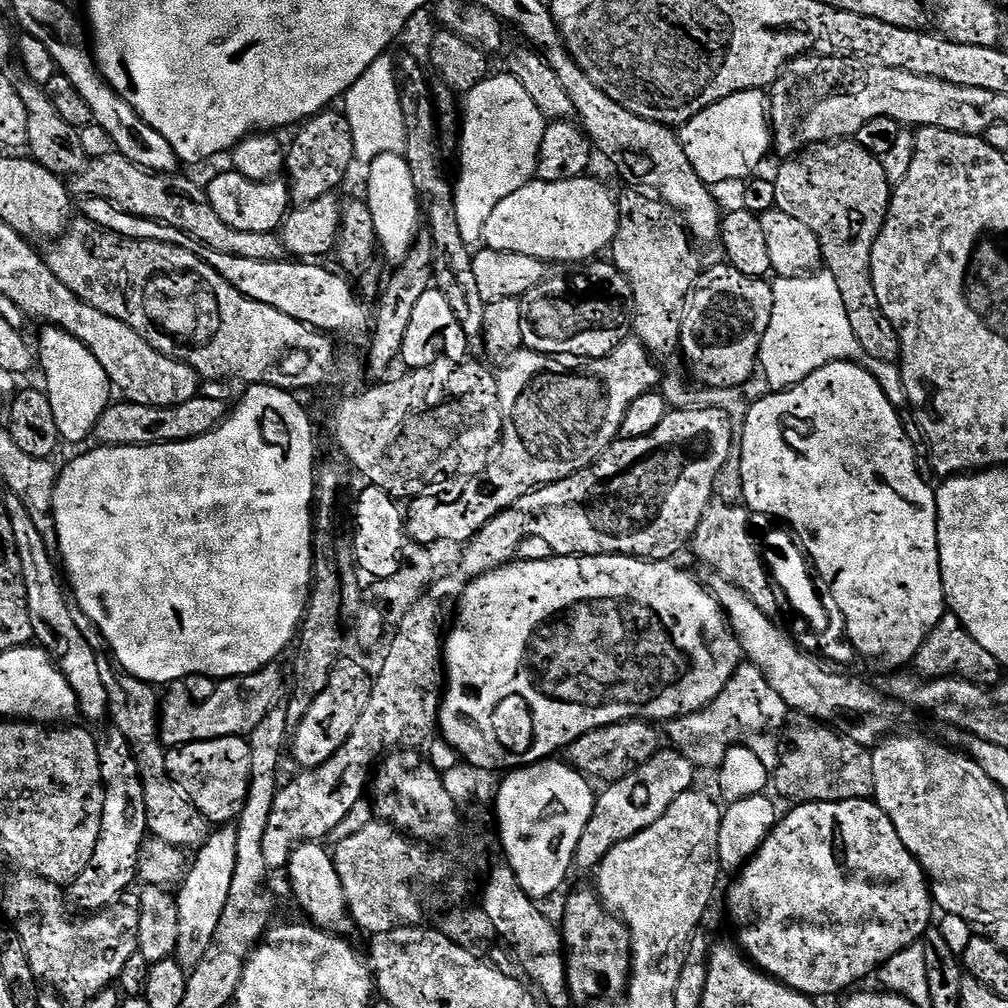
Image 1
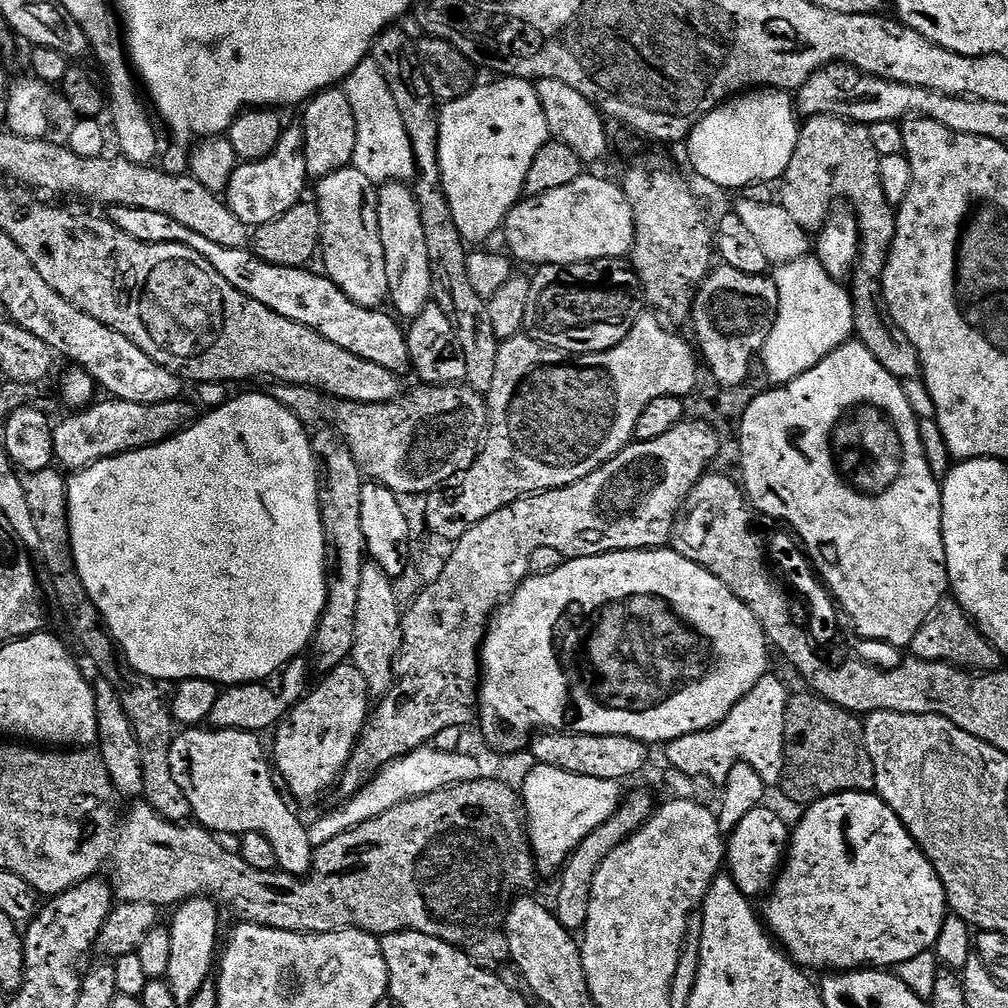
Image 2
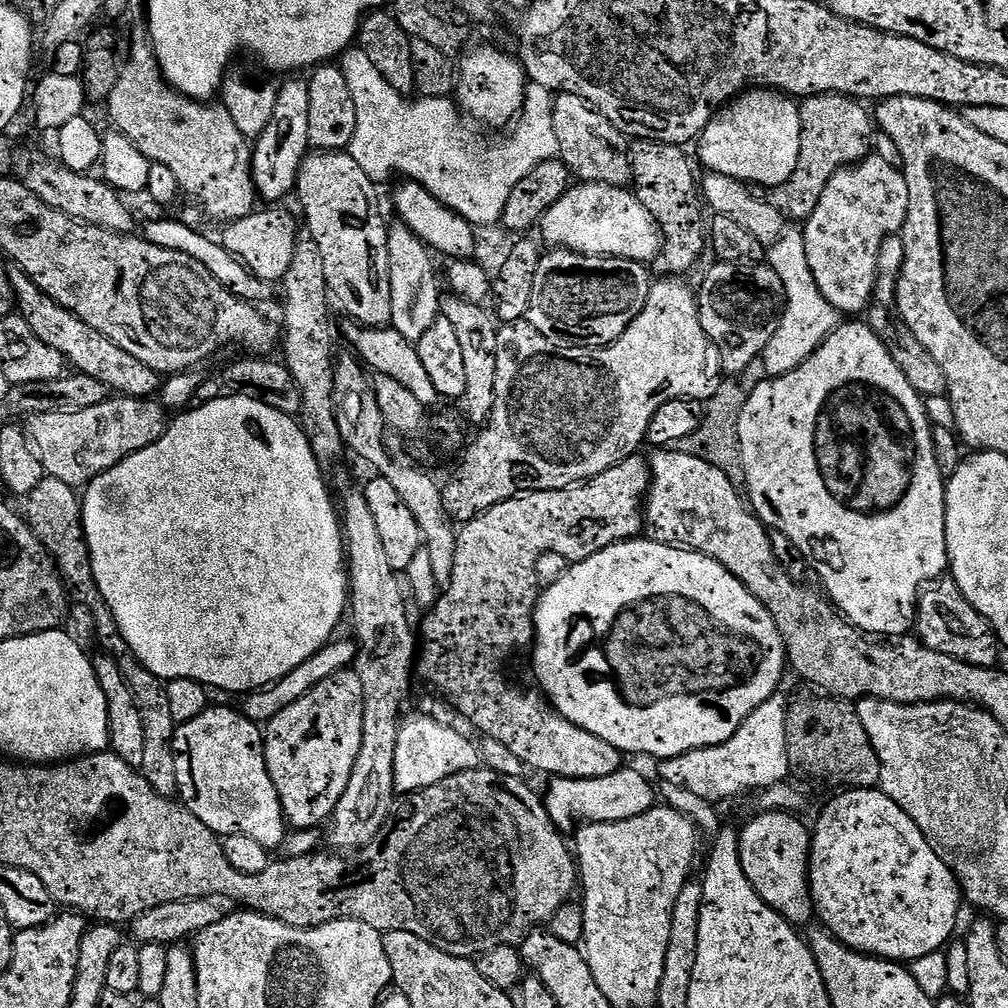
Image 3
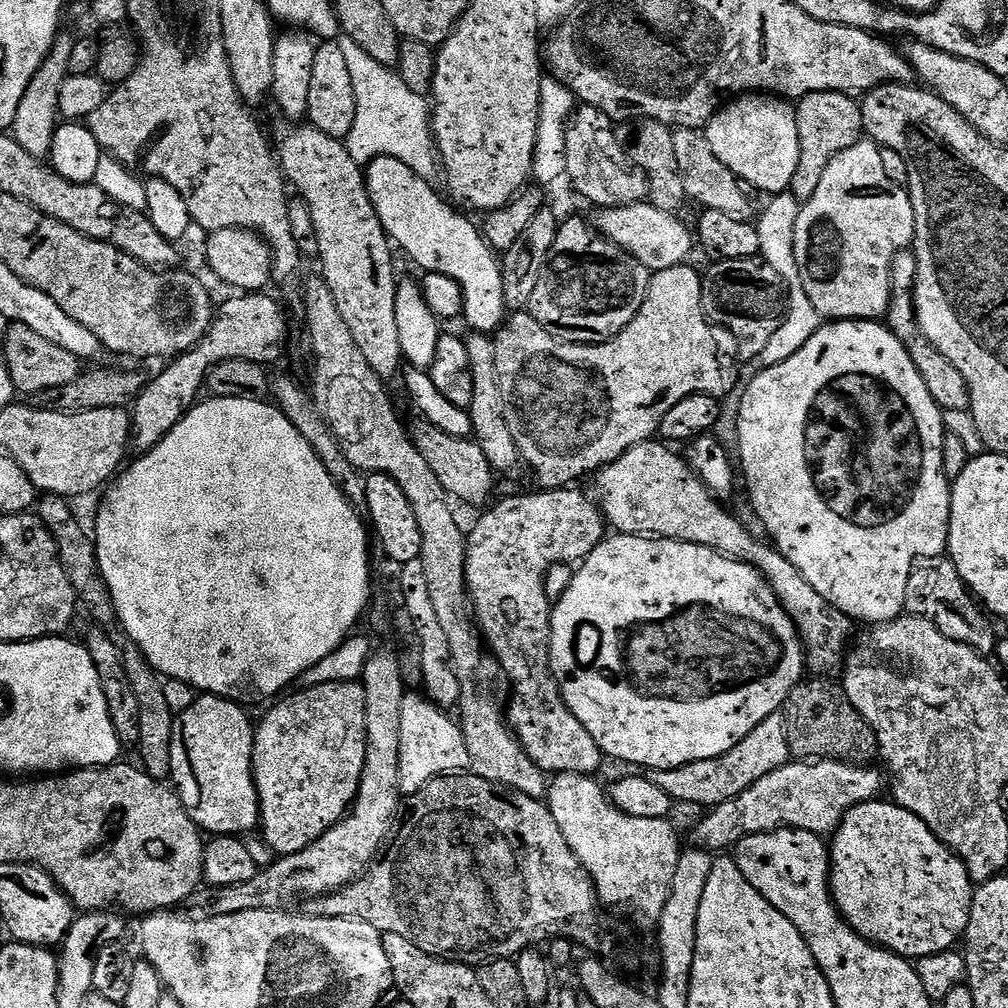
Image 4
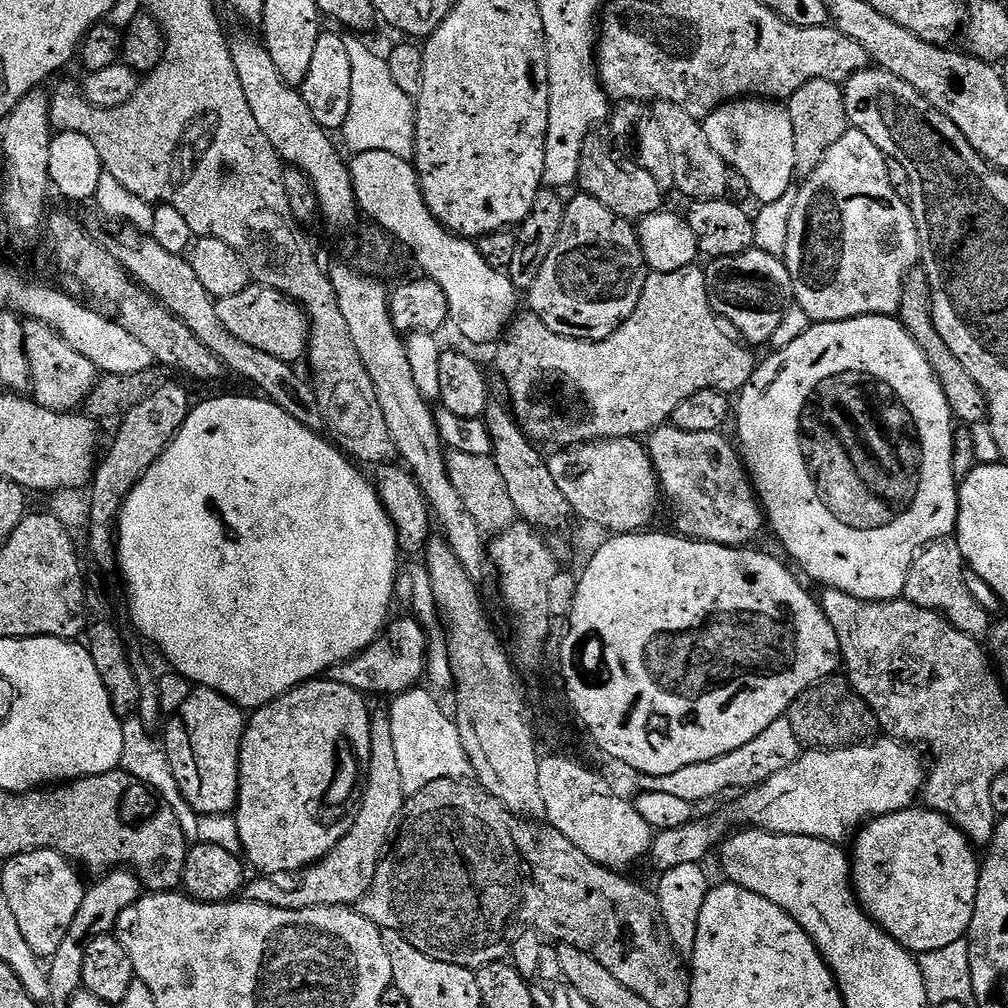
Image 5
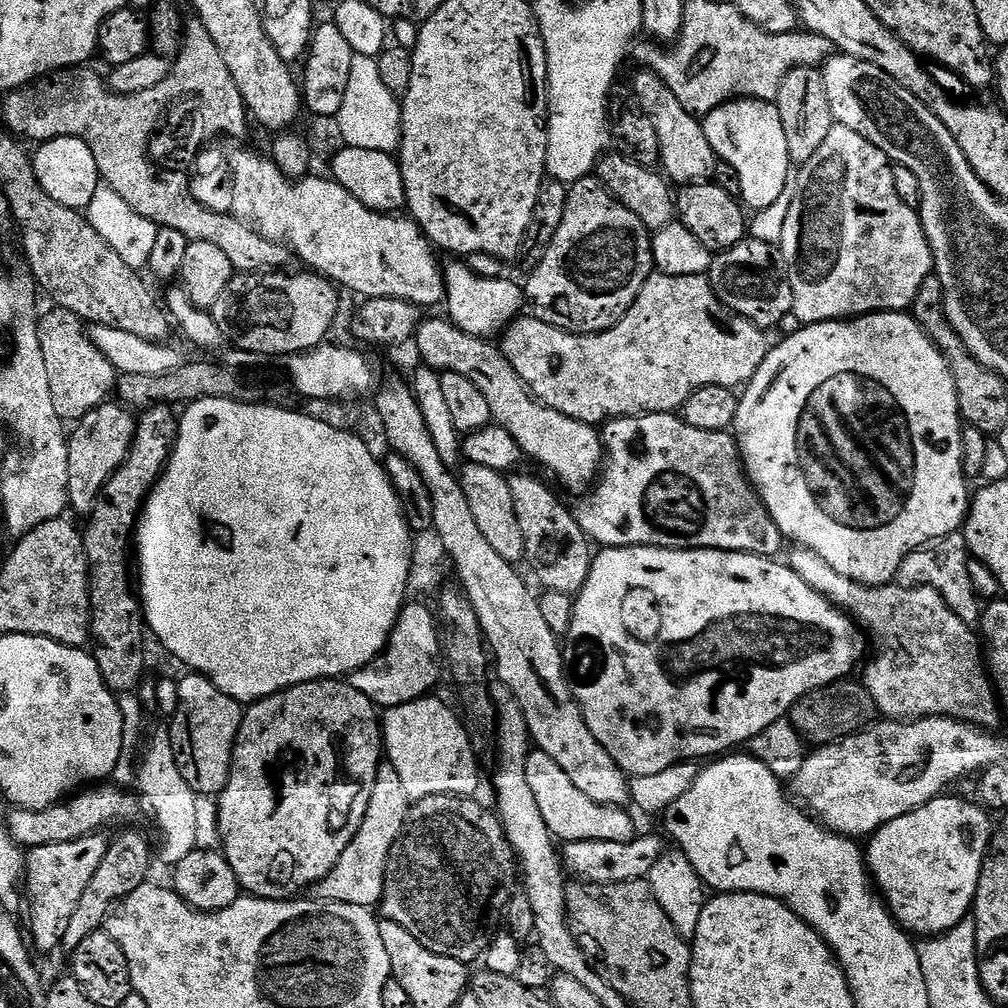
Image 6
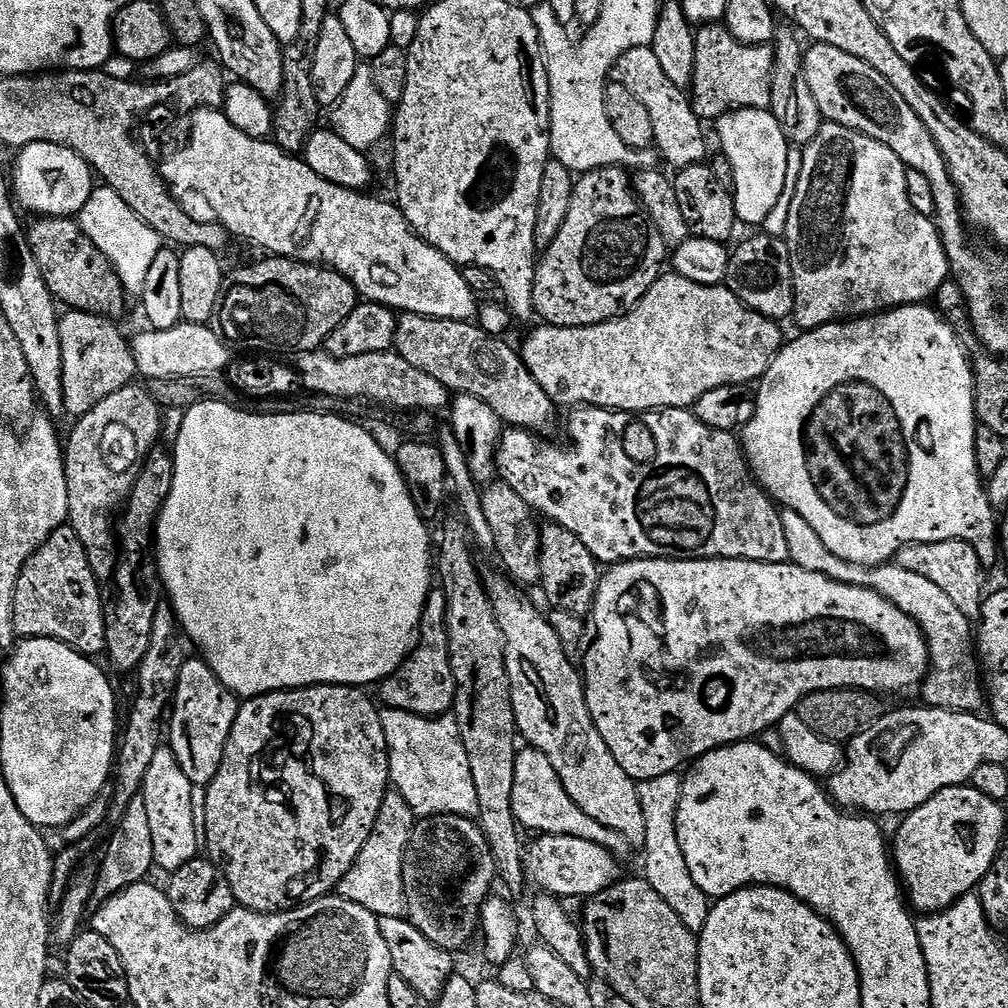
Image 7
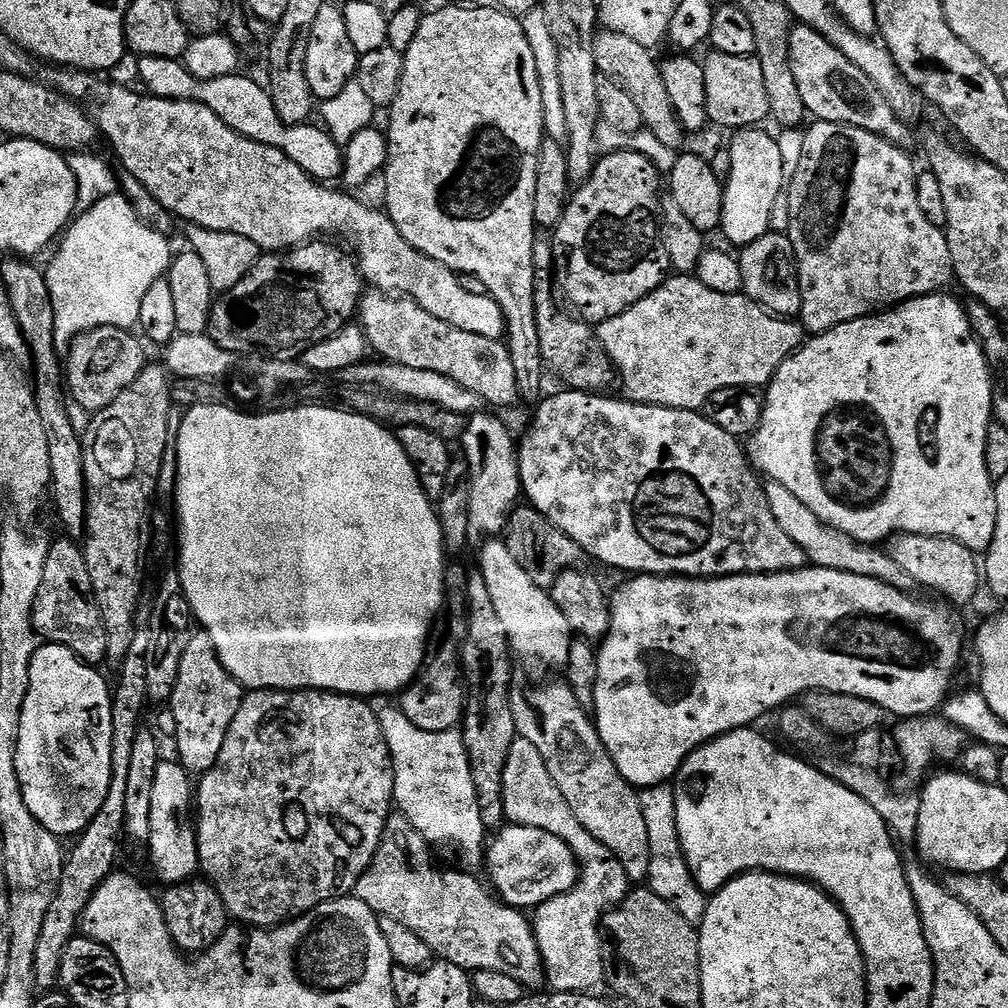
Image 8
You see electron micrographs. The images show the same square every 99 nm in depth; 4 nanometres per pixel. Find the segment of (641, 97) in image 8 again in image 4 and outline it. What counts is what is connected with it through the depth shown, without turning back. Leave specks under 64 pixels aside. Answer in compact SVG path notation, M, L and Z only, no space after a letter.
M678 128L673 131L674 154L678 157L678 174L682 174L684 195L689 201L700 204L701 209L719 210L729 218L751 221L752 204L748 201L745 185L710 150L707 135L698 128Z

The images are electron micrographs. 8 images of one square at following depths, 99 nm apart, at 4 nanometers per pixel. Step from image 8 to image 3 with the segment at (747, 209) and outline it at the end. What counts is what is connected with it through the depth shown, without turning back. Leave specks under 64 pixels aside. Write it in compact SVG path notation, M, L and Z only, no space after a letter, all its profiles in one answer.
M753 88L728 101L698 137L700 160L709 172L726 174L749 185L787 185L800 149L800 104L771 88Z

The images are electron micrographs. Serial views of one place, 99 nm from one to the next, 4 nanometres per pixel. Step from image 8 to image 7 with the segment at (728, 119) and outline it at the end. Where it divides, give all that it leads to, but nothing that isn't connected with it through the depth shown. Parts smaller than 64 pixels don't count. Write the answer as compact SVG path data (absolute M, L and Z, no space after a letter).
M720 22L697 27L695 33L696 53L690 99L692 109L701 121L715 122L739 108L771 109L773 49L767 44L738 42Z

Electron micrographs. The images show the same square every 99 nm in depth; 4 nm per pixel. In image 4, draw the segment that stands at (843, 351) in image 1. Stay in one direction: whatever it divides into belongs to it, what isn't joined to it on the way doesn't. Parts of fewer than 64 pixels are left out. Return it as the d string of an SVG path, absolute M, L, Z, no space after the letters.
M791 191L773 195L769 200L772 201L765 206L760 220L758 216L755 221L760 256L765 264L774 266L774 270L778 270L778 274L784 279L788 290L788 313L784 315L782 326L774 330L770 342L766 342L766 350L762 350L760 356L766 368L778 366L778 362L786 362L786 358L798 354L798 350L802 350L802 346L806 346L806 342L810 342L810 338L814 338L814 334L822 326L822 318L818 310L814 310L814 302L810 302L810 298L806 298L806 290L802 290L802 278L798 274L798 262L794 258L794 226L800 213L801 201L793 198Z

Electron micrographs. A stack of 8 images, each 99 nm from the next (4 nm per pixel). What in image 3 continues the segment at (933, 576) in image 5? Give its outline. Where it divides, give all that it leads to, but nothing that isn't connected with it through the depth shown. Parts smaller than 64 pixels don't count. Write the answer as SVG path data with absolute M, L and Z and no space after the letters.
M941 578L929 583L921 591L916 606L915 635L930 650L938 650L942 654L950 654L950 658L958 658L970 666L995 668L1001 662L1002 645L996 636L996 631L966 602L962 590L958 590L956 581L951 578Z

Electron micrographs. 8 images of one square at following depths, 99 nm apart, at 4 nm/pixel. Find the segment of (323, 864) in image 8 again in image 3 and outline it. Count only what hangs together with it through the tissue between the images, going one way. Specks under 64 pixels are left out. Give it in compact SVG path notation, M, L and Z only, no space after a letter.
M345 670L318 682L263 729L266 770L278 790L285 821L293 829L319 829L346 794L358 750L362 750L363 709L362 678L355 670Z

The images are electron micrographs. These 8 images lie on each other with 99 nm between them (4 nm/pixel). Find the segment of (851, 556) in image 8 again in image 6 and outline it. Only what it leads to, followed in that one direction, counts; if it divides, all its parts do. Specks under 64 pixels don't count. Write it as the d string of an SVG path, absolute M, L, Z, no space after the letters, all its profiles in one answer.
M796 546L793 547L793 549L793 552L786 557L786 563L788 567L794 570L794 574L798 574L798 578L802 578L802 582L806 582L806 586L818 590L827 597L832 604L840 607L843 612L848 613L853 621L866 633L867 639L868 636L872 639L872 648L870 644L870 656L872 652L873 660L870 661L868 665L866 665L867 663L863 665L863 668L865 668L862 683L864 689L870 694L870 698L874 698L877 713L879 713L881 717L889 720L918 720L922 716L950 716L953 720L963 720L966 724L975 724L976 727L985 730L999 729L1002 705L992 683L991 675L986 667L985 657L982 655L981 641L978 639L973 625L962 622L962 618L958 618L958 614L954 614L954 610L950 610L946 598L942 598L942 594L938 594L938 590L934 590L933 588L907 588L898 582L893 582L891 584L863 584L854 578L846 578L846 574L840 574L838 570L834 570L834 566L830 566L830 562L826 562L826 558L822 558L822 554L814 554L814 550L803 546Z

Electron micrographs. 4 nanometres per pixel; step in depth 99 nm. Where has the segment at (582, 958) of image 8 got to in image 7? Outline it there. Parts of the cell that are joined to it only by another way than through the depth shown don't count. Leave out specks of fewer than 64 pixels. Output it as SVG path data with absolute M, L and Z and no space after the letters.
M524 746L516 753L512 800L513 812L521 829L533 828L533 833L549 836L586 838L586 842L598 842L598 846L617 854L629 851L630 845L622 834L602 826L602 822L594 822L590 814L582 814L582 810L578 810L570 794L566 794L566 786L562 786L554 766L550 766L550 758L536 748Z

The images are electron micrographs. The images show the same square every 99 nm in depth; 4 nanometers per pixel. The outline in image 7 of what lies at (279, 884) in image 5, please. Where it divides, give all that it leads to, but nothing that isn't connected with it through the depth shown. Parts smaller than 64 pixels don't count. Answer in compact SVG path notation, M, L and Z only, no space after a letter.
M389 790L378 810L374 830L370 838L366 838L366 846L362 846L362 854L354 858L354 866L350 866L350 870L342 878L338 889L339 896L370 910L370 914L377 918L404 916L408 906L404 893L404 849L412 838L413 827L414 813L406 798L402 798L398 791Z

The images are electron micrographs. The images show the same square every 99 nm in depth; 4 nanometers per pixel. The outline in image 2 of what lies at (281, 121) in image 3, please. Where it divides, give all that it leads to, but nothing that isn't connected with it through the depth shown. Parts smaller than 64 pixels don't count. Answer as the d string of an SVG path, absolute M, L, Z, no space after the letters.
M285 127L284 133L274 150L266 158L237 163L230 174L226 189L226 203L234 214L249 229L261 228L274 218L282 218L286 210L305 199L304 187L310 184L310 177L304 161L303 127Z

